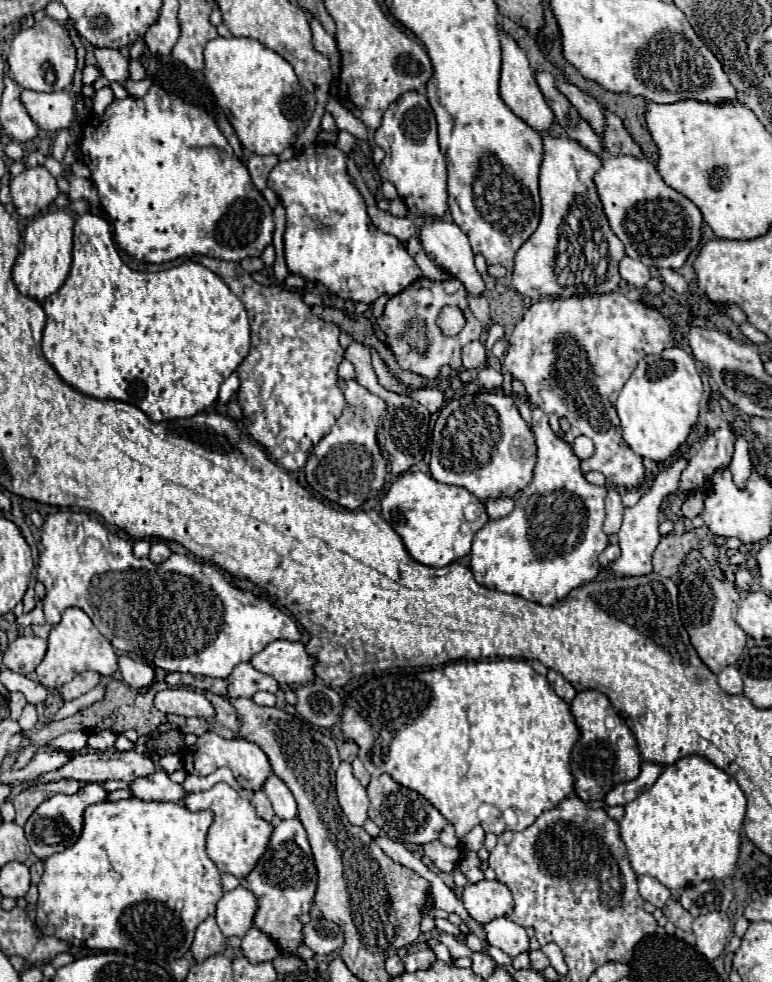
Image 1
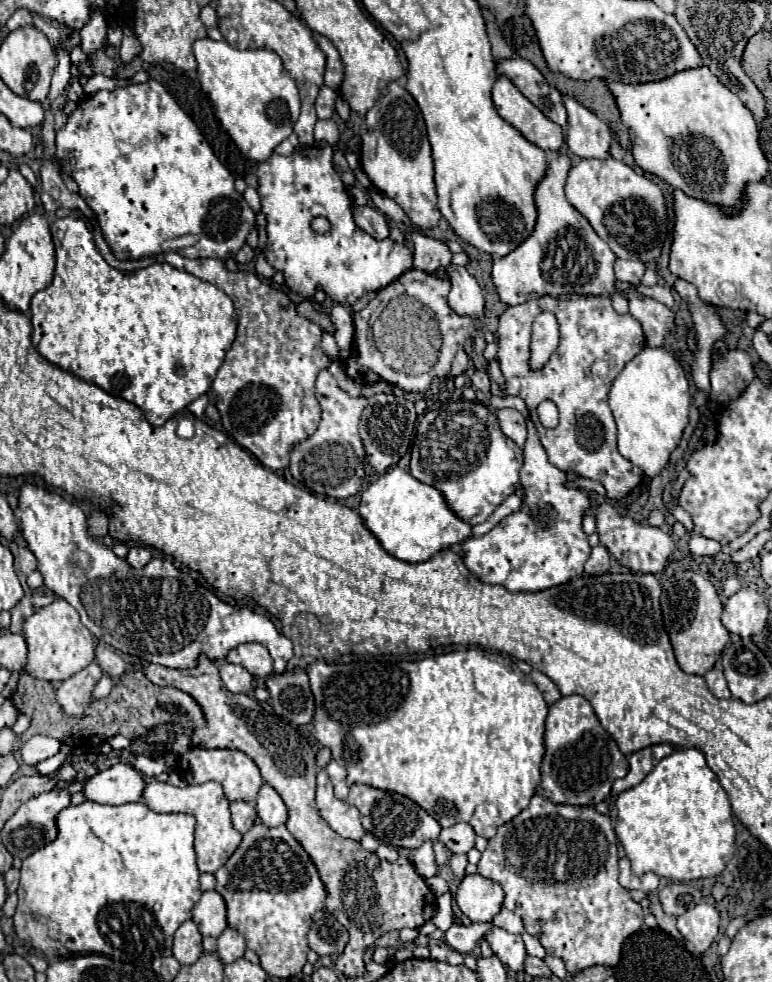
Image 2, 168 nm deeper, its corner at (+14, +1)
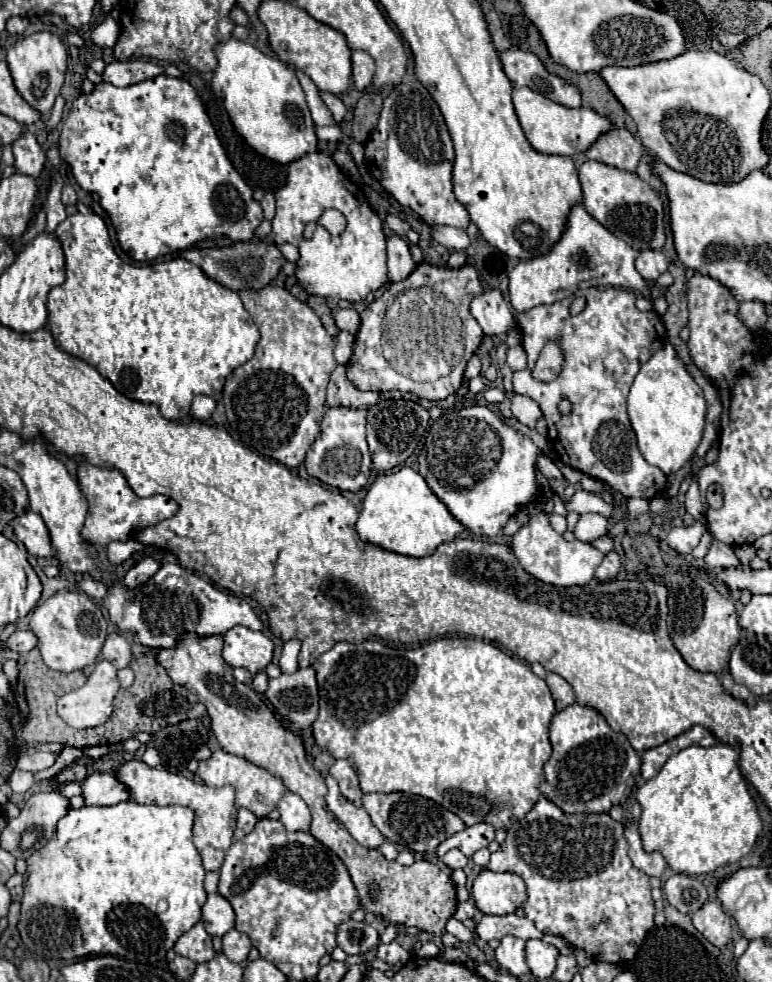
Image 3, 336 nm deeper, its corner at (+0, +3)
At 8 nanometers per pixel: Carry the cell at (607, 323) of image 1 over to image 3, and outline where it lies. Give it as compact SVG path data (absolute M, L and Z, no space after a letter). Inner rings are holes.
M586 288L578 290L572 298L564 298L554 304L540 304L528 312L518 314L516 320L522 332L522 346L528 354L528 368L534 366L542 346L552 336L562 336L566 362L562 374L550 384L536 382L528 368L514 372L512 384L516 394L536 400L542 408L548 422L548 442L564 464L596 480L608 482L608 486L626 498L652 498L666 486L666 474L656 466L650 466L640 454L626 414L626 396L640 366L660 346L666 344L666 328L654 310L638 312L634 300L634 294L628 290L604 288L600 292L598 288ZM576 296L584 296L588 306L578 316L570 316L568 306ZM608 356L618 356L618 360L622 360L622 370L618 368L616 372L608 372L604 366ZM562 396L568 396L572 402L570 416L560 416L558 412L558 402Z

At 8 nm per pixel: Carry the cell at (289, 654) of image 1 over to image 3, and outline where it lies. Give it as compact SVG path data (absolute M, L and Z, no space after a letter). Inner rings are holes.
M234 626L224 636L224 660L230 666L242 666L252 674L264 670L274 656L274 642L264 632Z

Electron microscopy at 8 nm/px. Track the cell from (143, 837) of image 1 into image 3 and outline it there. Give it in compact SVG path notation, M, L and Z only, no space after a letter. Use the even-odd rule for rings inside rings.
M134 800L120 802L116 806L82 806L80 810L70 810L58 822L56 834L52 836L52 840L44 848L34 852L34 856L30 856L26 860L28 862L28 880L24 886L26 894L22 898L22 914L20 914L20 922L18 922L18 932L20 932L26 948L30 952L34 952L36 956L42 956L46 960L50 960L50 958L62 958L62 960L80 958L80 952L64 952L64 938L66 938L66 942L74 942L72 940L72 918L74 918L78 924L80 936L82 936L82 946L92 956L94 954L112 954L112 956L126 956L126 960L146 960L150 964L164 960L166 952L170 948L174 948L178 938L202 918L200 912L202 912L202 906L204 906L206 896L208 896L204 890L206 870L202 866L202 856L192 842L194 818L196 818L196 814L184 806L146 806L146 804L138 804Z

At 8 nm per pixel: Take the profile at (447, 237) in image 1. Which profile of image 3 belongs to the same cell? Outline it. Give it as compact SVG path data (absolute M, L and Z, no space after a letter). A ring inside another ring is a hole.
M496 288L484 290L482 294L474 296L470 302L470 314L476 318L476 322L488 336L504 334L514 324L514 316L508 308L508 302Z

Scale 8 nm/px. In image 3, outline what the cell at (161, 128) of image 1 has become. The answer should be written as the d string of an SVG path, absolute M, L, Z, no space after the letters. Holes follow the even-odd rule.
M160 74L126 88L116 88L106 82L96 84L92 94L82 94L72 102L60 130L60 154L68 162L76 182L84 190L100 196L100 206L110 216L122 250L138 262L150 262L176 250L188 250L196 246L196 242L212 238L250 242L254 230L264 220L260 202L254 200L252 188L240 176L244 164L238 158L246 156L226 156L202 100L196 90L180 78Z

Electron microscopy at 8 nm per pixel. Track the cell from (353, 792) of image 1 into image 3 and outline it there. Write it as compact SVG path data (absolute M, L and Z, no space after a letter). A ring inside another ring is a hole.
M326 776L326 786L326 804L336 814L336 818L346 826L350 836L362 846L378 848L384 842L384 836L372 824L368 812L364 808L356 808L350 800L346 800L338 788L338 780L334 780L332 776Z

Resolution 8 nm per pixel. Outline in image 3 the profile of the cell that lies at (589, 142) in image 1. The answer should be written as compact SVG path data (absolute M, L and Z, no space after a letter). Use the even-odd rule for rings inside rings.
M512 48L506 52L500 52L500 60L514 88L528 86L556 104L562 104L566 108L582 108L582 98L578 88L550 74L546 66L538 60L538 56L534 56L532 52Z

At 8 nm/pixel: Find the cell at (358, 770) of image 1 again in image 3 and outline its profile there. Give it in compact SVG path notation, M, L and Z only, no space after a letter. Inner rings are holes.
M336 760L336 764L330 768L330 774L340 782L340 792L356 806L362 806L360 804L360 798L362 798L362 790L358 786L358 776L352 768L352 764L348 760Z

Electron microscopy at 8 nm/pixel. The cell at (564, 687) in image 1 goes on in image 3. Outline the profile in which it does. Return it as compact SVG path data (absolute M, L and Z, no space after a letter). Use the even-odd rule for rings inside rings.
M548 672L546 684L548 684L548 688L550 688L552 696L554 696L554 702L556 702L556 710L558 710L558 712L576 702L572 686L570 686L562 676L558 676L558 674L554 674L554 672Z

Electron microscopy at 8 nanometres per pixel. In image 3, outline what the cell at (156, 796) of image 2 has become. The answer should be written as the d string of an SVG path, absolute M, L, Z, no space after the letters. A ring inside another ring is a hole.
M128 760L120 766L116 772L118 780L122 780L130 792L132 798L138 804L156 804L156 806L188 806L196 812L196 824L194 824L194 844L204 860L204 868L220 870L222 862L226 858L228 848L234 842L234 830L236 830L236 804L234 804L234 788L222 786L212 788L206 784L198 784L186 776L170 774L168 770L156 770L146 766L142 760Z

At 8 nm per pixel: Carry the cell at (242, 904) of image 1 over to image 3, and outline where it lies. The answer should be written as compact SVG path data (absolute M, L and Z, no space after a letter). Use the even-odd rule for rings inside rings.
M208 894L206 904L202 906L202 920L210 936L224 936L234 928L234 910L230 902L220 894Z

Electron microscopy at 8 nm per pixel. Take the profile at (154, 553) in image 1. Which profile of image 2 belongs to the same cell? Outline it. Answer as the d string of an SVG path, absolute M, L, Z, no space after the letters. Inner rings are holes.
M132 546L128 556L126 556L126 562L132 566L132 568L144 568L148 562L150 562L152 554L148 548L144 546Z

